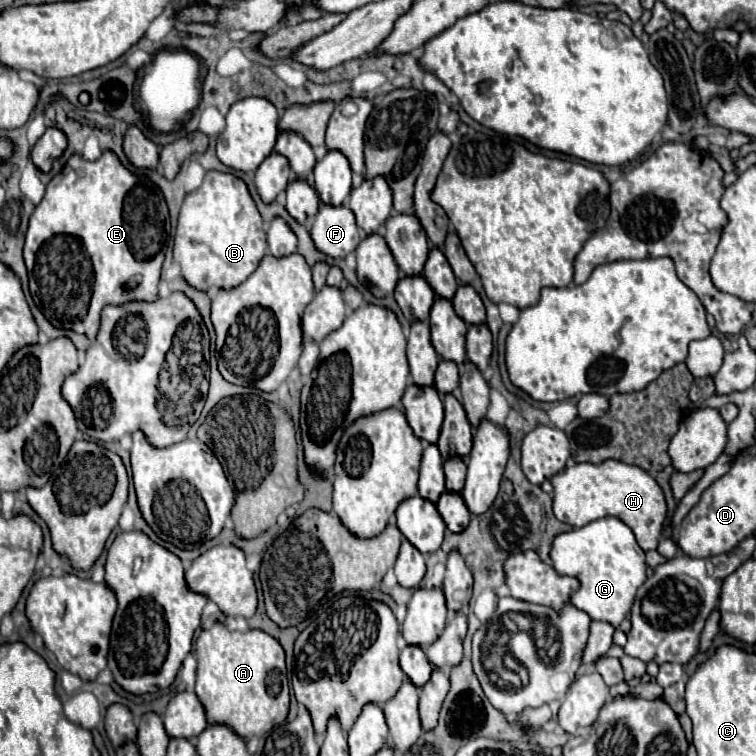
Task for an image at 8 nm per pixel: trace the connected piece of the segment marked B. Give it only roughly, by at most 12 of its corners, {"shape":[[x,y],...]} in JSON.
{"shape":[[207,172],[173,246],[195,290],[231,290],[265,256],[243,180]]}

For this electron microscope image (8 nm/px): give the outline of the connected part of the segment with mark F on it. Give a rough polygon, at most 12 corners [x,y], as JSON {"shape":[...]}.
{"shape":[[321,204],[311,238],[343,260],[361,232],[349,208]]}

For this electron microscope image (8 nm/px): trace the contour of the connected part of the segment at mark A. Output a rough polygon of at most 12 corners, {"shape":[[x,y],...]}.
{"shape":[[203,630],[195,694],[245,742],[285,722],[281,644]]}

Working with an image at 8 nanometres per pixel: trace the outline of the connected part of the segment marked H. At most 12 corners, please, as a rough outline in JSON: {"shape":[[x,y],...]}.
{"shape":[[619,460],[551,478],[557,520],[615,516],[645,552],[667,506],[643,468]]}

